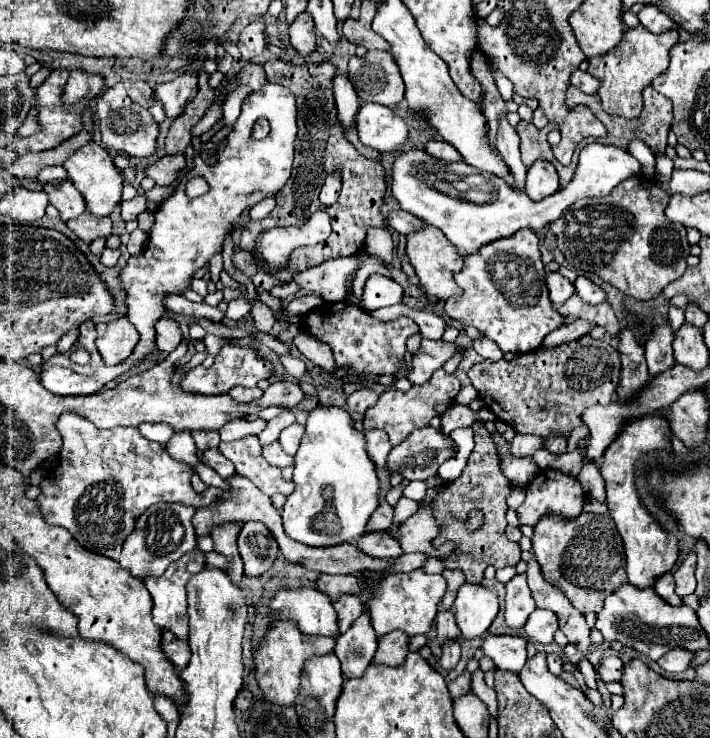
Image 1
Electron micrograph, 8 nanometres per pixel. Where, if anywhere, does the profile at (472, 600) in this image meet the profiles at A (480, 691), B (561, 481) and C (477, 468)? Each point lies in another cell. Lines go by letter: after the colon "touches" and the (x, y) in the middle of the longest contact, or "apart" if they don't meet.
A: apart
B: apart
C: touches (474, 583)

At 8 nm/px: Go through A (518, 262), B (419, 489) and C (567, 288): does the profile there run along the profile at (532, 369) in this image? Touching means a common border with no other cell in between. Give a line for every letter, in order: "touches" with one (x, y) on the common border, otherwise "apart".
A: touches (529, 351)
B: apart
C: apart

